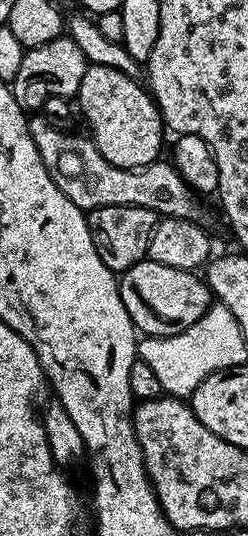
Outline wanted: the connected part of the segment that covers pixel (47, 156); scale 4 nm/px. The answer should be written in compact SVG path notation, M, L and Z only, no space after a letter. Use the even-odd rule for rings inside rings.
M41 116L29 118L31 140L35 140L35 148L39 148L39 156L43 160L51 180L55 180L59 192L63 192L63 196L67 196L67 200L71 200L71 204L75 204L79 209L88 212L95 208L107 208L108 206L138 206L152 210L161 218L197 220L202 217L200 215L201 206L197 203L199 201L198 195L185 183L183 176L179 176L179 172L173 166L172 161L158 160L134 170L119 168L115 164L103 160L103 156L97 145L93 143L92 137L85 135L84 138L83 135L76 134L73 130L64 130L59 123L52 122L49 118L37 117Z

